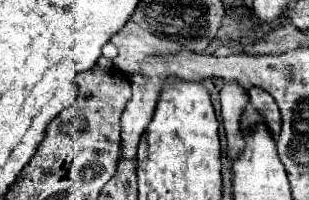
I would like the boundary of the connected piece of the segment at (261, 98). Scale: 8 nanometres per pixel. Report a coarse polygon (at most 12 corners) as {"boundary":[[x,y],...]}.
{"boundary":[[250,88],[252,106],[274,140],[280,134],[278,104],[262,88]]}

